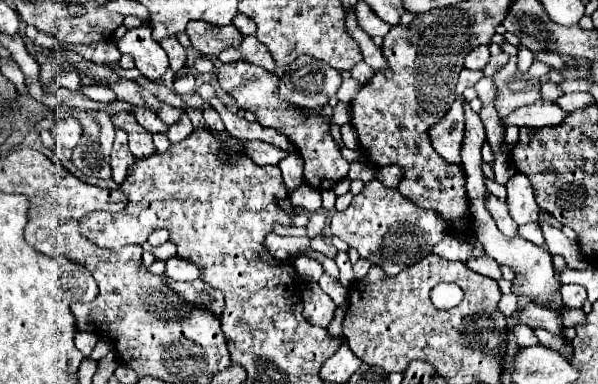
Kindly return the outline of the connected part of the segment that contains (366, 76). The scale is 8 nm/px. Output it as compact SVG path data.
M364 61L358 63L358 65L354 65L350 73L352 73L352 77L354 77L356 81L360 81L362 85L364 85L366 81L370 81L370 77L374 77L374 71L372 71Z

